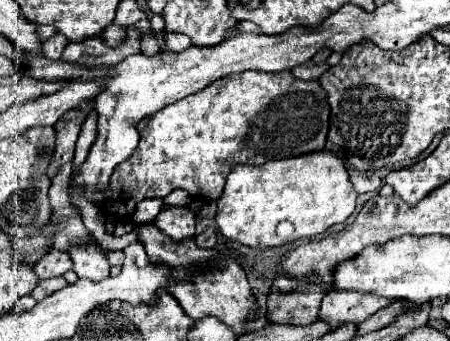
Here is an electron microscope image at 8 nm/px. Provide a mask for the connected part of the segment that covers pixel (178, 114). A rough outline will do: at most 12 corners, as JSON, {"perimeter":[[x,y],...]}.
{"perimeter":[[231,73],[139,123],[103,211],[323,149],[319,81]]}

